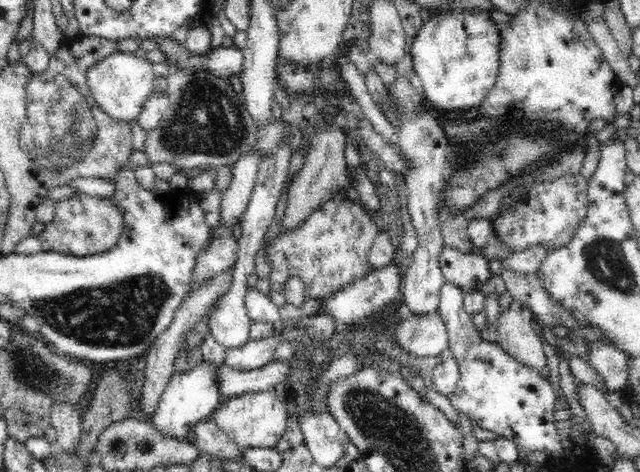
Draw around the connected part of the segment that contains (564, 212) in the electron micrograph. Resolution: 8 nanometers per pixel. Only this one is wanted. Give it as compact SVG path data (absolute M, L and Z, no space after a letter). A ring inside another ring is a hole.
M580 173L550 182L537 181L530 187L523 203L517 203L490 219L491 229L501 244L506 243L515 252L543 244L549 253L572 240L578 225L585 219L589 202L588 180Z

